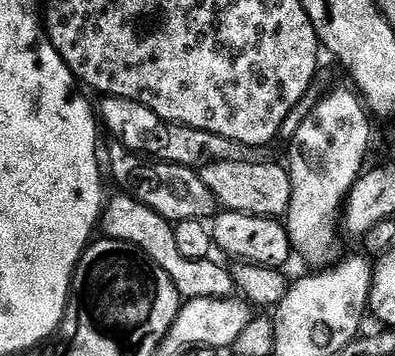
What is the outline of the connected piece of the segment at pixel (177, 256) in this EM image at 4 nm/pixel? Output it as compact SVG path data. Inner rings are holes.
M119 195L107 204L106 214L102 223L109 238L113 241L125 241L138 247L158 267L162 267L176 284L176 289L184 299L206 299L207 297L220 297L228 299L233 296L234 282L232 274L226 268L215 265L215 260L195 261L186 259L182 251L178 251L178 243L174 243L174 225L162 215L150 211L150 207L142 201L136 200L132 195Z

